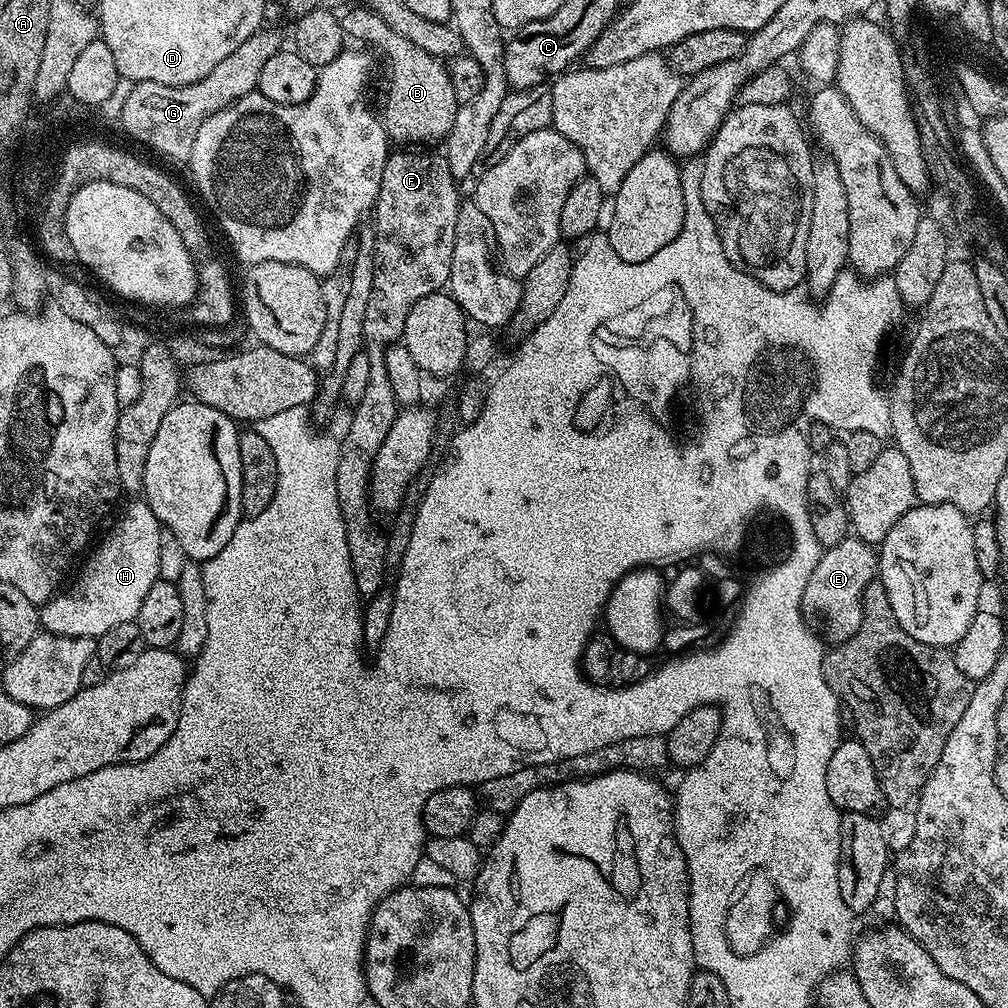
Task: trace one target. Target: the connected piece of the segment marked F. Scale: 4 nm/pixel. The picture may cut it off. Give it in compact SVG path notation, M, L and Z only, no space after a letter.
M424 150L389 151L388 160L384 163L380 189L376 199L374 217L374 235L376 252L374 258L374 282L370 290L370 302L366 302L366 318L364 319L364 343L366 355L370 362L370 378L366 381L366 390L362 398L351 409L352 421L348 424L344 436L340 440L340 457L338 458L338 510L342 510L342 522L346 530L346 546L350 550L350 570L354 574L354 586L360 591L361 597L371 598L385 587L386 569L386 536L376 529L377 517L372 510L372 502L368 498L368 483L372 480L372 464L376 460L382 442L386 442L386 434L390 426L394 426L398 405L394 398L394 389L390 387L390 377L386 375L384 352L390 345L397 343L404 335L406 318L410 318L410 310L426 294L441 291L450 278L450 266L454 258L454 226L458 226L458 210L462 203L461 185L450 170L446 158L439 151L420 152Z

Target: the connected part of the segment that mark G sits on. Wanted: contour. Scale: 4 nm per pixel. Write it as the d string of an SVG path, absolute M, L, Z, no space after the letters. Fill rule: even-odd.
M261 27L260 31L255 32L250 39L242 42L242 46L238 46L238 50L234 50L234 54L230 54L230 58L222 58L222 62L218 62L218 66L214 66L214 70L210 70L210 74L206 74L206 78L202 78L198 82L190 82L186 86L177 88L162 86L158 82L136 82L133 89L130 90L130 94L127 95L126 102L123 103L118 119L119 126L124 127L124 132L130 139L137 140L138 143L145 144L146 147L153 148L154 151L161 152L162 155L169 156L172 160L187 161L192 154L198 126L202 126L202 122L206 122L206 118L218 114L218 110L228 107L238 98L257 91L262 66L266 66L266 62L270 62L270 58L274 58L274 54L281 51L282 48L279 34L268 27Z

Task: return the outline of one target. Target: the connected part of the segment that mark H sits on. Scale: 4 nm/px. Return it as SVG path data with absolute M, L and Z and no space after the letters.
M136 498L133 504L124 508L120 521L108 532L108 537L91 549L92 557L84 564L80 577L69 583L59 594L52 597L40 608L40 627L43 631L52 632L55 636L90 636L106 634L110 626L122 626L122 622L133 622L138 610L142 610L142 602L150 591L150 586L160 579L158 570L158 546L162 525L160 519L150 510L147 500Z

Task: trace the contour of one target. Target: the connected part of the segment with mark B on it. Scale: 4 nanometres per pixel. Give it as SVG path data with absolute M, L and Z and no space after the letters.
M357 6L339 15L341 30L347 39L370 44L388 57L390 86L382 111L382 123L389 139L406 146L420 146L422 142L443 141L454 124L458 102L450 83L447 67L435 56L422 50L414 42L391 30L380 15Z

